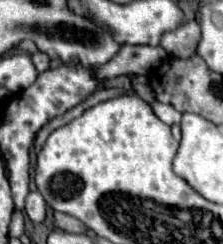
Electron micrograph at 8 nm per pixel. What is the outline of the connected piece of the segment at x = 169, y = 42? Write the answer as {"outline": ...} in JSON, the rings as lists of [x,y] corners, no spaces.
{"outline":[[[191,20],[181,24],[177,30],[165,32],[161,38],[161,46],[175,58],[187,58],[193,56],[197,50],[197,36],[199,36],[199,24]]]}

